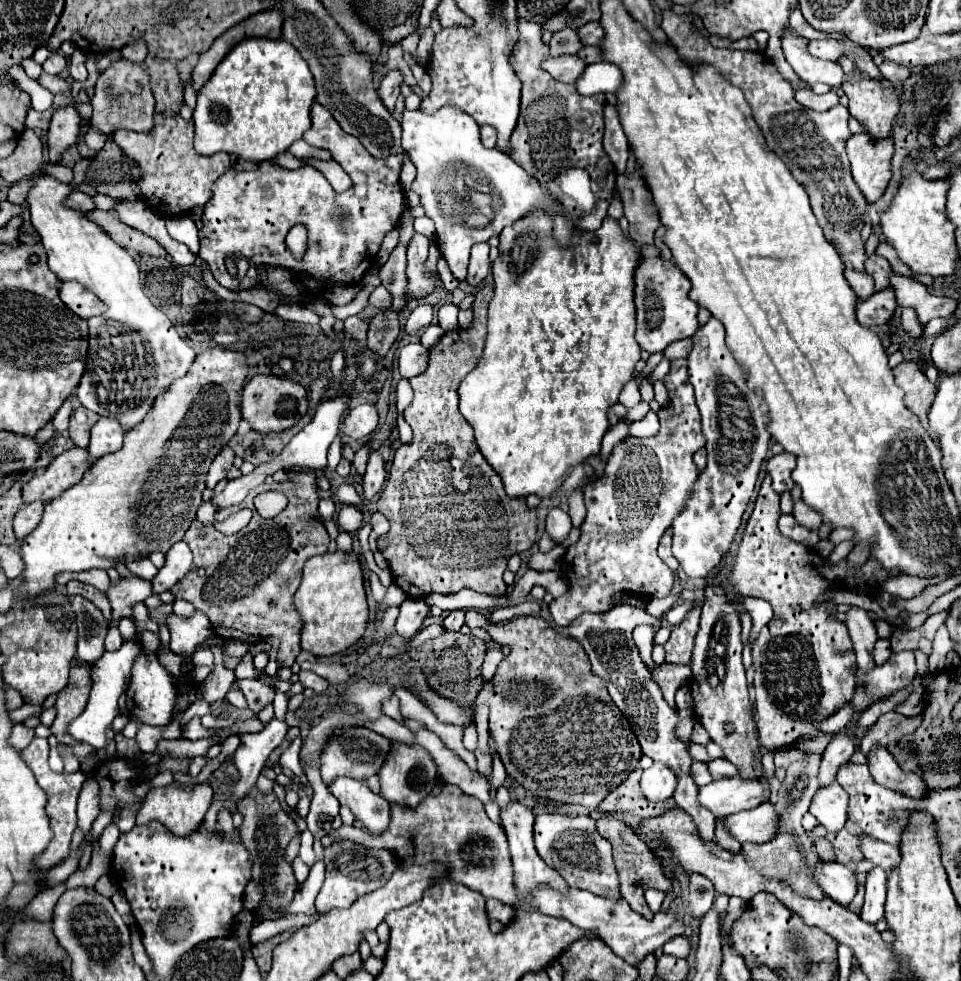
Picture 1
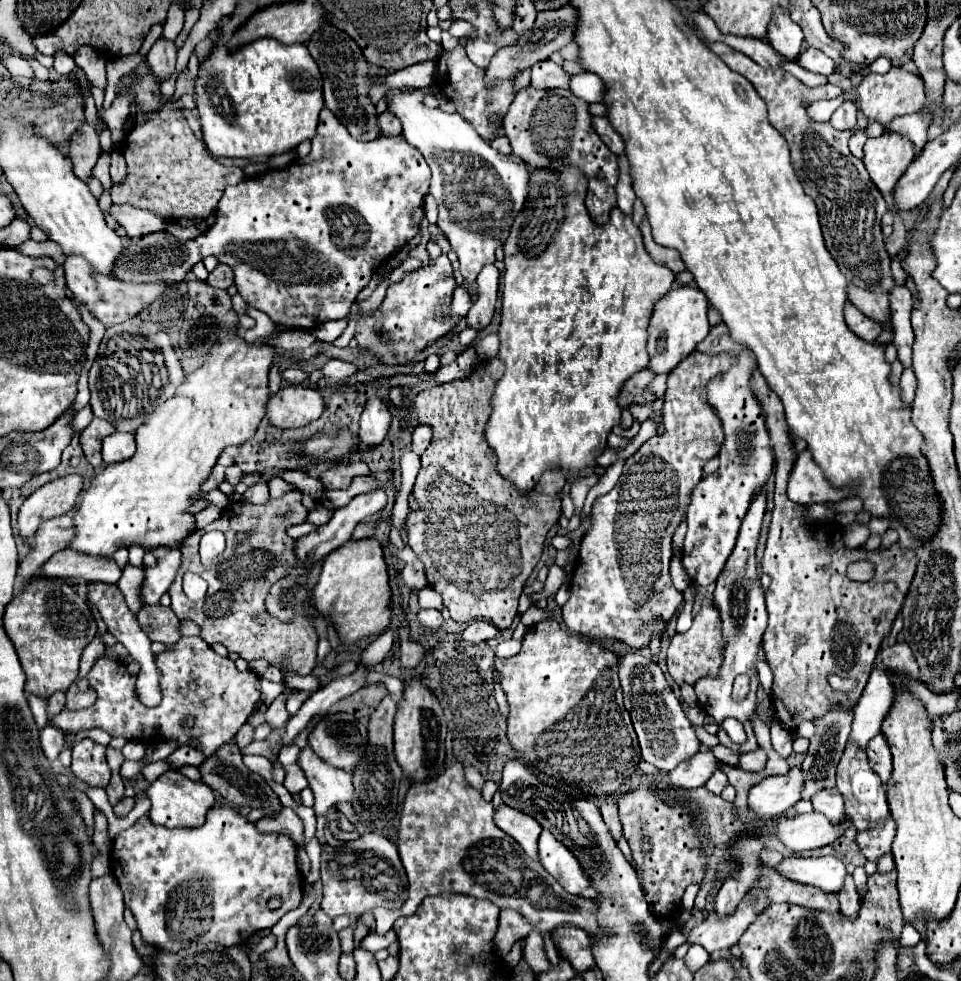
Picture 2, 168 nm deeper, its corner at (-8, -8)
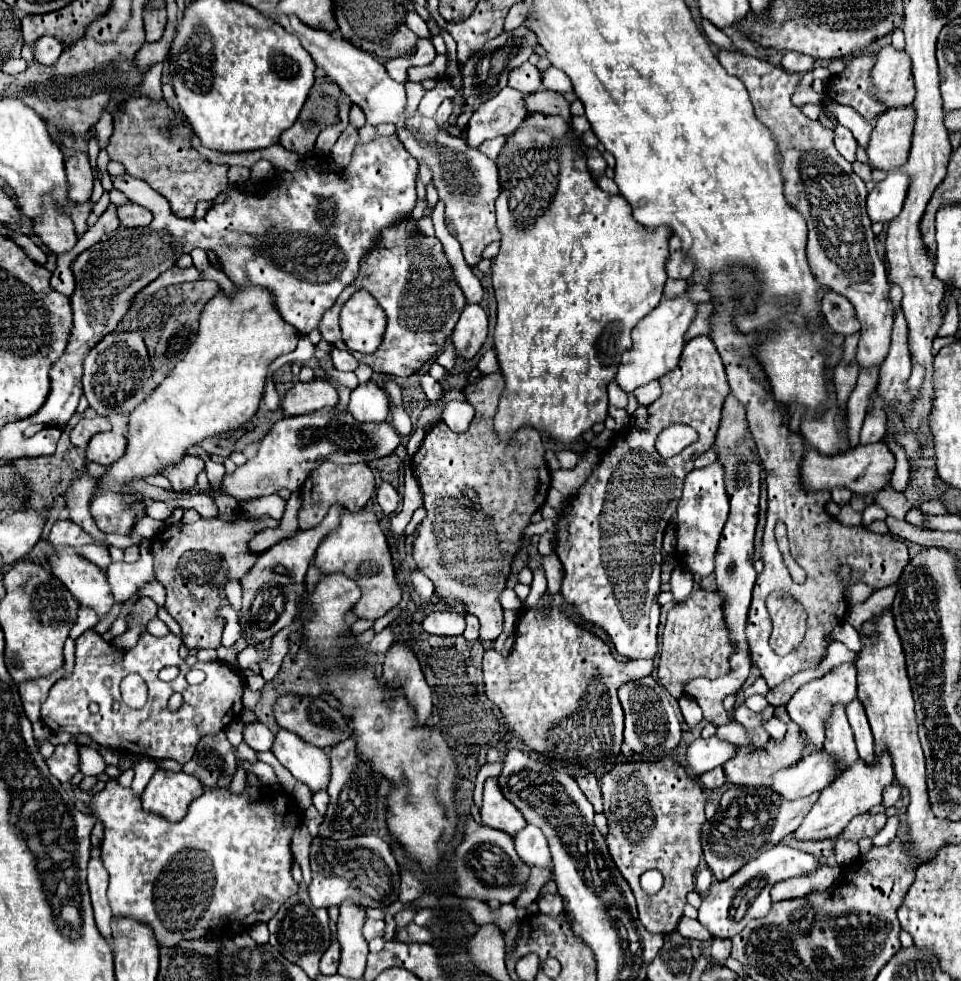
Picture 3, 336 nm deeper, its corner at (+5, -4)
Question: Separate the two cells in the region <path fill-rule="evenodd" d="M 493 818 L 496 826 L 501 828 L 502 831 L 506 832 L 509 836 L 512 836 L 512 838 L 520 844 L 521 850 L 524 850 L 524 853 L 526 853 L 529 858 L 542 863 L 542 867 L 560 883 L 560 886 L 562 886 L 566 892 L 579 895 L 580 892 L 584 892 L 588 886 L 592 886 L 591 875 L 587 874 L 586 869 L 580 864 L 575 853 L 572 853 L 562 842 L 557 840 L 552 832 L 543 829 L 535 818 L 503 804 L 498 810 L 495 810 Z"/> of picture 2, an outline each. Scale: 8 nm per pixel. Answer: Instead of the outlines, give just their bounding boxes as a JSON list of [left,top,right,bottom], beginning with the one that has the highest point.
[[493,804,543,861],[538,830,592,895]]

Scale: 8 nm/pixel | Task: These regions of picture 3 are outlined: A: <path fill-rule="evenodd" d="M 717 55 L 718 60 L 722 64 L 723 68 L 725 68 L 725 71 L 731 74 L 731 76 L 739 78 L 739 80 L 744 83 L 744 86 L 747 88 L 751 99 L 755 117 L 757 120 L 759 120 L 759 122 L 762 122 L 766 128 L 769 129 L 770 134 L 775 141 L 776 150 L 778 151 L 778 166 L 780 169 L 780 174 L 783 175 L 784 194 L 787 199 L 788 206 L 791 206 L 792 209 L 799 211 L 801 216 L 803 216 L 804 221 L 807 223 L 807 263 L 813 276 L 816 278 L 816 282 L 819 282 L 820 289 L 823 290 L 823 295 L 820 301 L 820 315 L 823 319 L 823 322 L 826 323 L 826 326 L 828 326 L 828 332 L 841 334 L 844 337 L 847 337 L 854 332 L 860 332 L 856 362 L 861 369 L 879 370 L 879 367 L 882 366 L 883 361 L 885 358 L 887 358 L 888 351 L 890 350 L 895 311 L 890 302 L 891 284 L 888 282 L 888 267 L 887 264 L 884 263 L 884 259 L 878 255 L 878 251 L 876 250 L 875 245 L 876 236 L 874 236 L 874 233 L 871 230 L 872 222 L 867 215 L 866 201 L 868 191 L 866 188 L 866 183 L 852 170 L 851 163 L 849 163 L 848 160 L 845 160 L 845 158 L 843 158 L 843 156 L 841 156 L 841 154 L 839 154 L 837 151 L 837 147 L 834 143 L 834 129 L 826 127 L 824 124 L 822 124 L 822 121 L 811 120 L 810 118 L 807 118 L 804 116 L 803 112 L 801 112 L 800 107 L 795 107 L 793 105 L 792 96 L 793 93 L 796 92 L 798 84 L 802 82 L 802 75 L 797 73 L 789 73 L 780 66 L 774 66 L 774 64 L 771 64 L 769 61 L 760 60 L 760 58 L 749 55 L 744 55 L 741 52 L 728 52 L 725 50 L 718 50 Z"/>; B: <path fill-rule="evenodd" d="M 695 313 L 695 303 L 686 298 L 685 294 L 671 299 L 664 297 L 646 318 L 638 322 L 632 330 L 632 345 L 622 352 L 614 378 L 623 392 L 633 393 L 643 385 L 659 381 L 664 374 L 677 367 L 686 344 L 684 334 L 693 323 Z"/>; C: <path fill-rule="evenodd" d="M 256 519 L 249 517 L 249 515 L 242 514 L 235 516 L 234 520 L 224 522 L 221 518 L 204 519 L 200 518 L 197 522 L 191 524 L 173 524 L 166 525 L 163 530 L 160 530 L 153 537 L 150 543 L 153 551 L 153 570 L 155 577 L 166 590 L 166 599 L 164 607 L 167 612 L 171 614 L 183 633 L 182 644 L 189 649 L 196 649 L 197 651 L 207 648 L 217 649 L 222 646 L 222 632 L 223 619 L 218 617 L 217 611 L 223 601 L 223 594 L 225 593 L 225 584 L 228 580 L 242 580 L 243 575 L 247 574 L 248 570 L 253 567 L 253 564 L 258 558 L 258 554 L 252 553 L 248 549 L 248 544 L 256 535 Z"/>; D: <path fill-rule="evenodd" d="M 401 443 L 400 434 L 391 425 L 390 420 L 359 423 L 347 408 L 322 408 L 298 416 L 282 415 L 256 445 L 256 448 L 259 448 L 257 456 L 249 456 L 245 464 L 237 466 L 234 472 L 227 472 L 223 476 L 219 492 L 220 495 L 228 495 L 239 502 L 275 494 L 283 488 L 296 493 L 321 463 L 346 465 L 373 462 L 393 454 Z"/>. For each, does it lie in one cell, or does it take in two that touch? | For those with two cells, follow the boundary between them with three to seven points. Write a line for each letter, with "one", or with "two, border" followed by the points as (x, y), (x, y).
A: two, border (823, 290), (831, 289), (840, 293), (850, 302), (859, 322), (860, 331)
B: one
C: one
D: one

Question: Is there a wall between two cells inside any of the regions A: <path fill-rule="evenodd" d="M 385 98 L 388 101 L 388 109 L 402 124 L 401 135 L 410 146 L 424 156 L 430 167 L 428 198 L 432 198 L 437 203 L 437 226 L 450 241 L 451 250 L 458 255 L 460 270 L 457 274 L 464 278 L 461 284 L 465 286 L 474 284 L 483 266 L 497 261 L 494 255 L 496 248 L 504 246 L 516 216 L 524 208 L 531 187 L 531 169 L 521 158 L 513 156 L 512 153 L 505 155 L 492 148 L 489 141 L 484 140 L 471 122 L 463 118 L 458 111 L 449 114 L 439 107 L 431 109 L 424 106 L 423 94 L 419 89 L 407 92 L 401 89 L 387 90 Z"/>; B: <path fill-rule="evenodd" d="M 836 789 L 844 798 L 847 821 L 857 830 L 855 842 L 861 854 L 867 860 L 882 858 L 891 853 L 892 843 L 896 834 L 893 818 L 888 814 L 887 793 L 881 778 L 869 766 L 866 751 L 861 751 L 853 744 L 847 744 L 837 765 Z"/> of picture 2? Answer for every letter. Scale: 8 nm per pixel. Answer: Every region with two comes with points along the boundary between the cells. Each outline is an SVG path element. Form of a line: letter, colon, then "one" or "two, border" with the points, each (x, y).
A: one
B: two, border (888, 814), (881, 823), (857, 832)

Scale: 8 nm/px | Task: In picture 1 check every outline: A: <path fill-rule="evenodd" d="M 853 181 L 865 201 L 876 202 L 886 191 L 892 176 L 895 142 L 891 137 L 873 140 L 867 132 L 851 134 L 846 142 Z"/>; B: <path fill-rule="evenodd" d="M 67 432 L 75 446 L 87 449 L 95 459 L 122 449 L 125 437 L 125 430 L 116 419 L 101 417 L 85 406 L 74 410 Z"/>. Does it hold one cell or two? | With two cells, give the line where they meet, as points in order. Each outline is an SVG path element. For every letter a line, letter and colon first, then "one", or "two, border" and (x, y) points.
A: one
B: two, border (100, 416), (91, 426), (87, 448)

